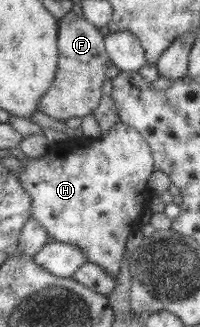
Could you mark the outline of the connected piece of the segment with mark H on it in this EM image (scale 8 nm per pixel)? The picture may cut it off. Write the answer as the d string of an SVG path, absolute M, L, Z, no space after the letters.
M120 122L102 138L68 139L57 144L45 156L21 161L24 169L19 174L20 181L33 197L31 218L38 220L55 241L86 250L91 262L117 276L123 266L123 254L126 254L129 238L143 224L143 216L148 212L153 197L149 178L157 168L148 140L134 126Z

